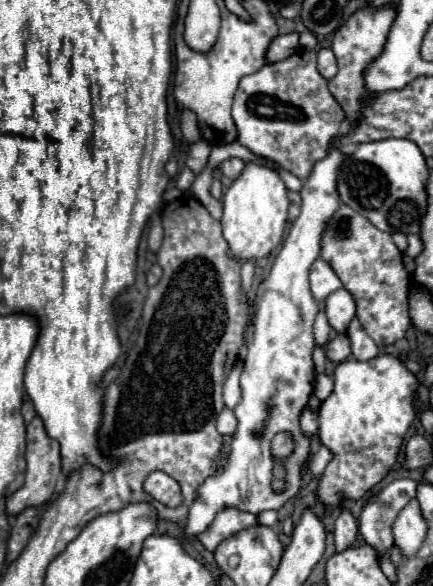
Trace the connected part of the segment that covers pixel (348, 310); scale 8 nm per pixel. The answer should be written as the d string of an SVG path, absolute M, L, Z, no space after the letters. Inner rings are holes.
M339 288L337 292L333 292L327 302L325 302L325 312L327 312L327 320L329 324L337 330L337 332L347 332L349 322L355 318L357 314L357 304L353 300L353 294L345 288Z

